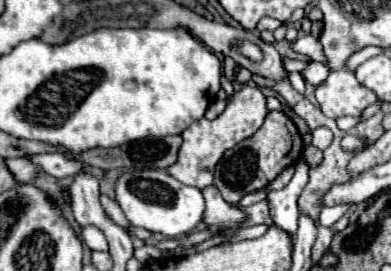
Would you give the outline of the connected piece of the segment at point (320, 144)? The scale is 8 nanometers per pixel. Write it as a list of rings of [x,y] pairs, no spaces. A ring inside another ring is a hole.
[[[320,126],[320,128],[316,128],[316,130],[312,132],[312,144],[314,144],[316,148],[326,150],[326,148],[330,146],[330,142],[332,142],[332,130],[330,130],[330,128]]]

